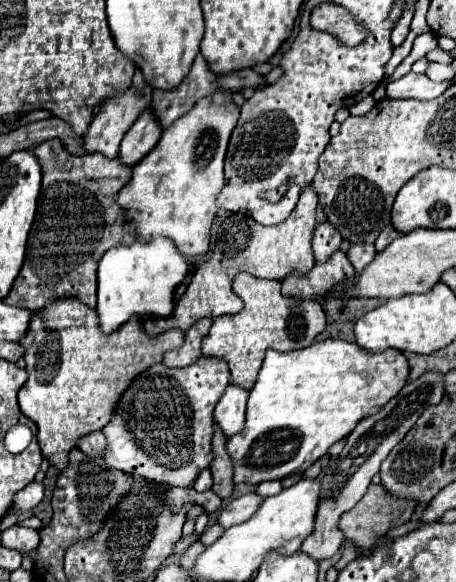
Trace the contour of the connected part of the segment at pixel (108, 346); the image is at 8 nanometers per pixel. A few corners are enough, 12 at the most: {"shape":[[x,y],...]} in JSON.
{"shape":[[78,298],[34,310],[20,410],[58,470],[124,388],[180,348]]}

